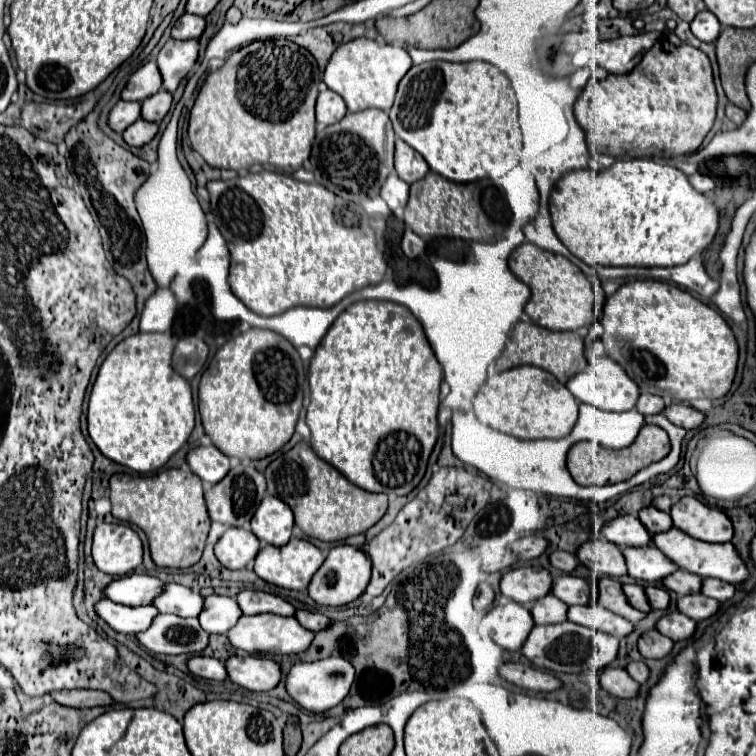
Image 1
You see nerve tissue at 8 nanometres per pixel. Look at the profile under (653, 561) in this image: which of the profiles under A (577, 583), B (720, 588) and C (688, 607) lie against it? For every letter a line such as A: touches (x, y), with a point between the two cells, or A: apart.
A: apart
B: apart
C: apart

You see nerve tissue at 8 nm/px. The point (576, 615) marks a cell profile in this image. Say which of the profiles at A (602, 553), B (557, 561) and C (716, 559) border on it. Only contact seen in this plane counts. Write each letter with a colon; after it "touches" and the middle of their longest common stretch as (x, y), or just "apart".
A: apart
B: apart
C: apart

